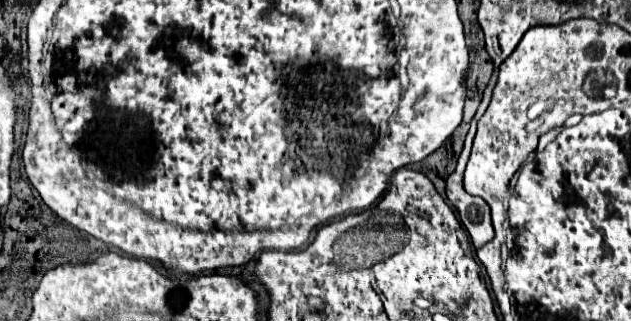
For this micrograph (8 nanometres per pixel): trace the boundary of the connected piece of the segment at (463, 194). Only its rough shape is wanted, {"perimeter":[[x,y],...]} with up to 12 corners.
{"perimeter":[[465,157],[447,179],[447,199],[475,247],[495,237],[489,205],[463,189]]}

